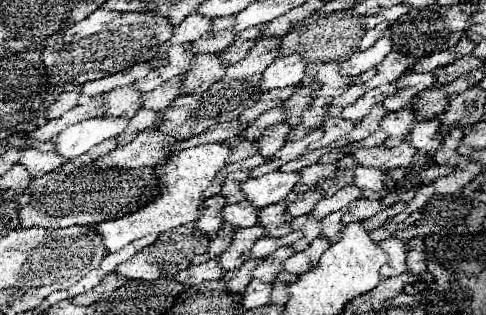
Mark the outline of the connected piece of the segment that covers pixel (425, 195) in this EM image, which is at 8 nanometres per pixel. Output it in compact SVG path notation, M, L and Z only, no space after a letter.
M431 184L424 186L424 188L418 190L416 196L408 204L408 208L406 208L406 210L404 210L402 214L398 214L398 216L394 218L394 222L398 224L398 222L406 220L406 218L408 218L408 216L410 216L412 212L415 212L418 209L423 208L432 198L433 194L434 194L434 187Z

